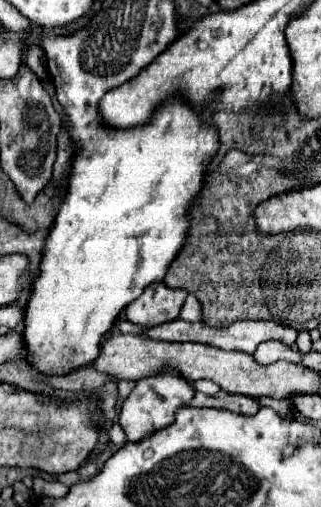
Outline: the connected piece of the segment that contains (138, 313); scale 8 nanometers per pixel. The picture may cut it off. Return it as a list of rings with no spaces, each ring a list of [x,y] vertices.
[[[161,282],[145,288],[145,292],[125,308],[125,318],[141,328],[153,328],[179,318],[185,302],[185,290],[169,290]]]

